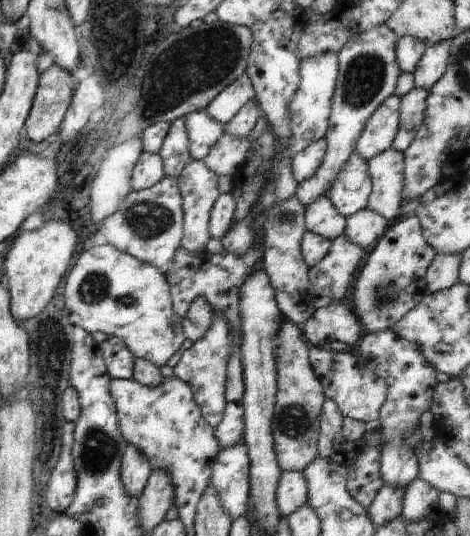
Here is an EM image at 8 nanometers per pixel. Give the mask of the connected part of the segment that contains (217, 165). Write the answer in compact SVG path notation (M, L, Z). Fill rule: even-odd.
M260 116L257 122L254 129L250 131L250 135L246 135L246 139L236 139L224 131L222 137L218 139L203 159L206 167L218 176L232 176L237 171L237 167L244 162L250 143L254 143L268 127L266 118L263 116Z

